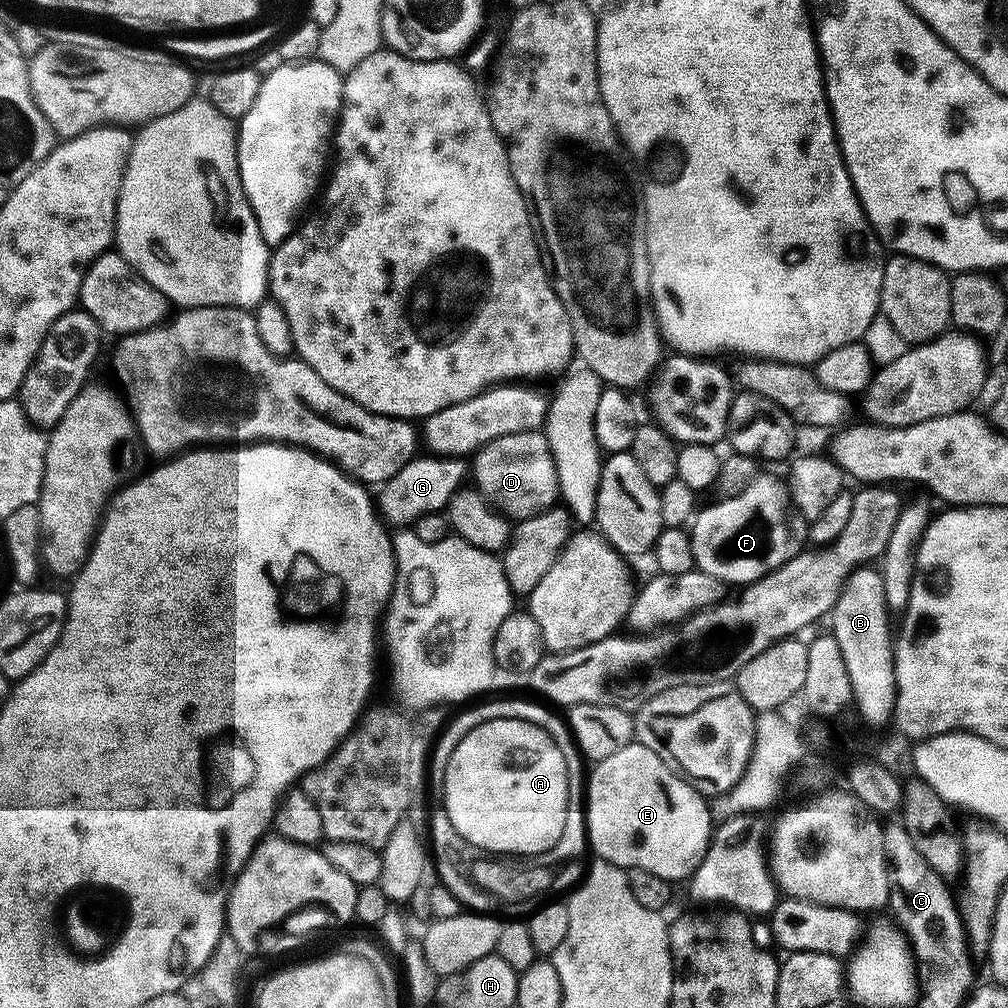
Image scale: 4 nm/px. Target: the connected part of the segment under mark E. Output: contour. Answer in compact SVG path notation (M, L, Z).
M639 742L627 744L622 750L610 754L610 758L599 761L593 768L596 769L593 772L591 769L586 780L586 840L587 843L588 840L592 843L593 850L597 852L595 855L599 859L609 860L610 863L616 864L619 868L625 870L641 868L642 870L650 870L650 874L658 874L658 878L666 878L673 882L687 881L695 872L697 866L703 862L704 855L708 852L708 845L714 835L714 819L709 801L701 793L697 792L691 784L686 783L682 777L669 770L666 762L662 762L662 758L658 758L658 754L654 754L654 750L650 750L645 744Z

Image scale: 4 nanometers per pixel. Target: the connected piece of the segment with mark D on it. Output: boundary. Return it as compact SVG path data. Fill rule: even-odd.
M537 430L534 432L518 432L516 434L502 434L500 438L494 438L489 444L484 444L480 451L475 453L474 459L470 464L470 476L473 476L475 487L478 489L481 496L488 501L489 505L497 513L503 514L509 521L519 522L522 520L529 520L531 516L537 516L540 512L547 512L549 508L557 503L559 493L558 474L555 472L555 460L551 456L550 446L547 444L547 438L543 431Z

